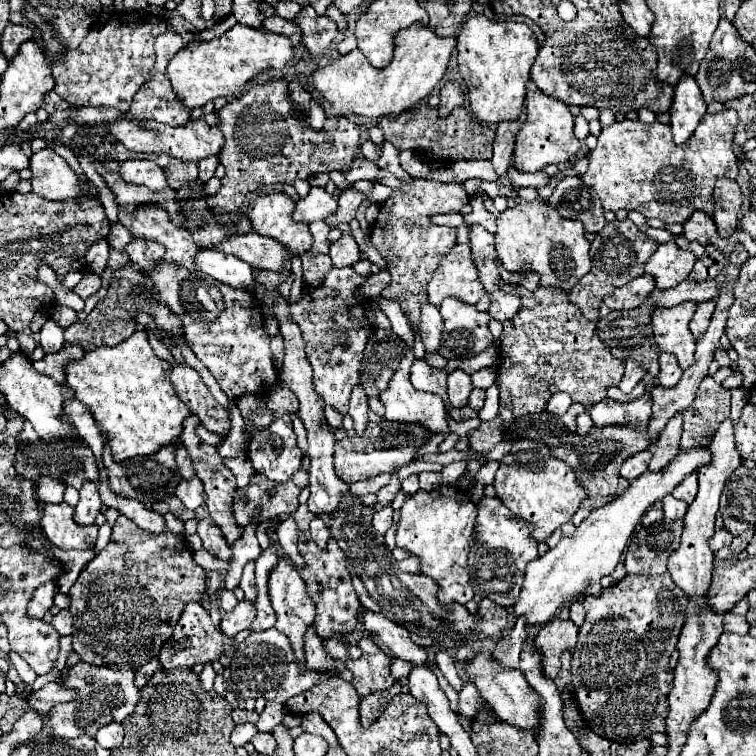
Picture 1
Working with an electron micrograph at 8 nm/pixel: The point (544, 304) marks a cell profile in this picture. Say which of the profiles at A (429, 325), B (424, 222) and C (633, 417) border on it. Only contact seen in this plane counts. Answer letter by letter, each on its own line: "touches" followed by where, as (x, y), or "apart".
A: apart
B: apart
C: touches (598, 402)

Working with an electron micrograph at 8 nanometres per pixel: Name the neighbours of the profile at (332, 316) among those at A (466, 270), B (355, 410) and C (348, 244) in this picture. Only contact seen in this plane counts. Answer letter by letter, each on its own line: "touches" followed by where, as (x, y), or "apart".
A: apart
B: touches (350, 396)
C: touches (342, 267)

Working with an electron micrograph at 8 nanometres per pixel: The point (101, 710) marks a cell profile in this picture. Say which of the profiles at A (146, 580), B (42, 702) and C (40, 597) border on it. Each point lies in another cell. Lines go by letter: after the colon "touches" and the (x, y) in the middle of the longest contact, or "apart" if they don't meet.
A: touches (107, 666)
B: touches (63, 701)
C: apart

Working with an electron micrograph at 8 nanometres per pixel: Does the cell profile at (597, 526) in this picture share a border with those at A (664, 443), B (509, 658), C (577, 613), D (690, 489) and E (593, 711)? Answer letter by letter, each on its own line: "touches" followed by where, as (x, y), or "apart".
A: touches (665, 467)
B: touches (524, 617)
C: touches (573, 599)
D: touches (681, 479)
E: touches (593, 594)

